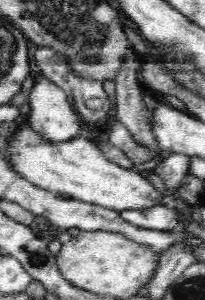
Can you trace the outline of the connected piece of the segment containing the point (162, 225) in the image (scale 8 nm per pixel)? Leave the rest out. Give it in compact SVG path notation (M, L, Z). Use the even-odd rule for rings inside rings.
M157 206L147 211L125 210L118 214L128 224L151 231L175 233L179 226L177 212L166 206Z

